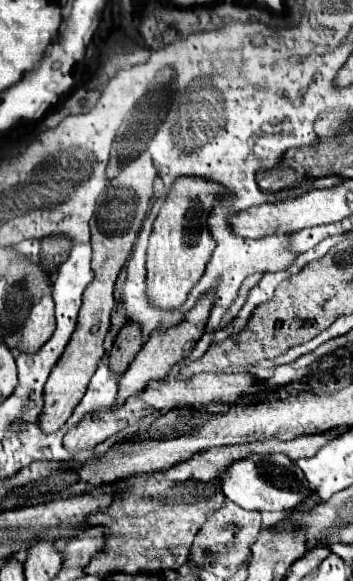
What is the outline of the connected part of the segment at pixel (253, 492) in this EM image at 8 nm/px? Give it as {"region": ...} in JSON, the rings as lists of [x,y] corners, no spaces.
{"region":[[[250,455],[246,459],[232,461],[220,475],[222,493],[236,505],[250,511],[288,511],[302,503],[310,495],[310,485],[302,473],[286,455]]]}

